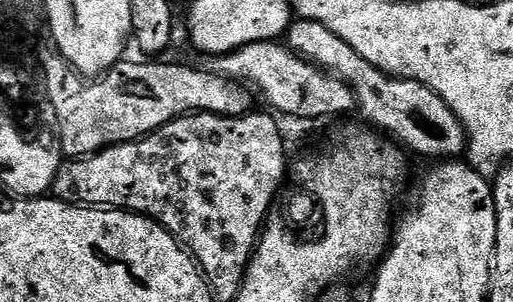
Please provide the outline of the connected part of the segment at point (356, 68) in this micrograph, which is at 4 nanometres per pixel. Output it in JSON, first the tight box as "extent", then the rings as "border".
{"extent":[287,21,467,160],"border":[[[294,21],[287,31],[287,45],[309,62],[342,78],[353,89],[359,114],[361,110],[366,118],[362,119],[395,139],[406,151],[414,150],[425,158],[433,158],[429,160],[451,160],[466,153],[467,139],[459,116],[455,116],[455,112],[443,104],[443,96],[427,88],[427,84],[380,70],[359,56],[347,40],[335,36],[331,28],[318,22]]]}

